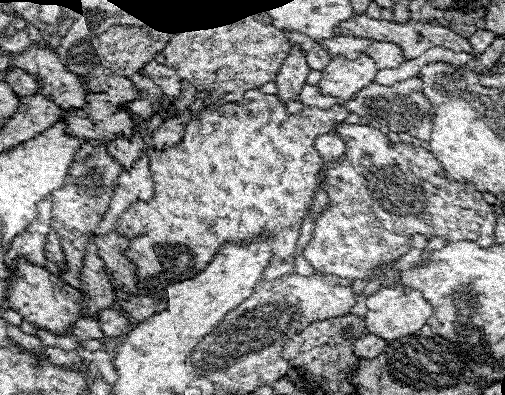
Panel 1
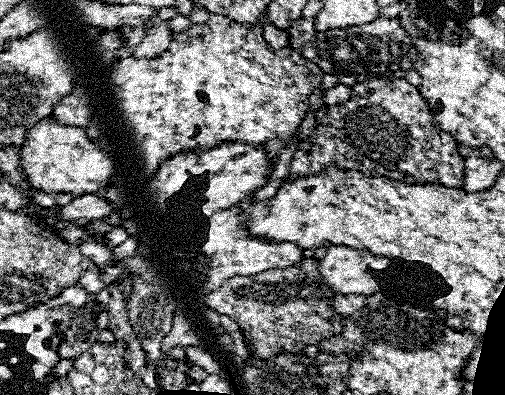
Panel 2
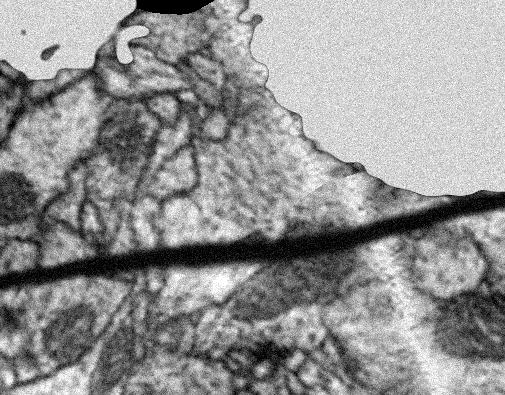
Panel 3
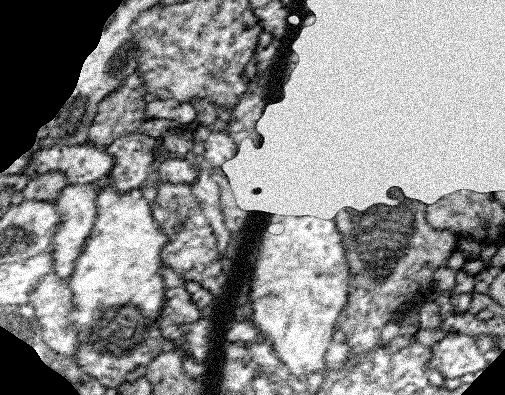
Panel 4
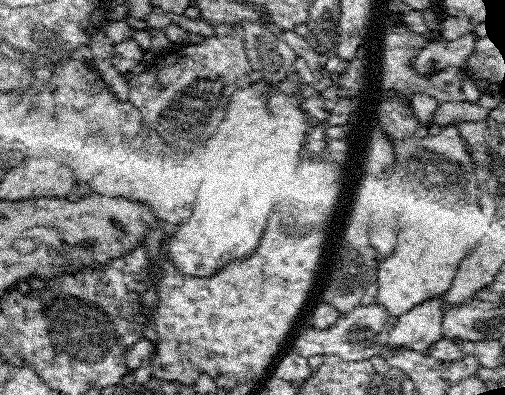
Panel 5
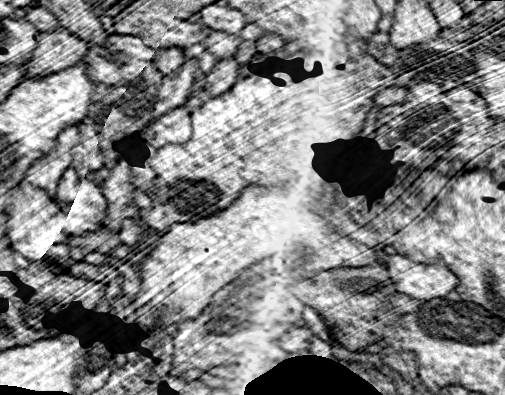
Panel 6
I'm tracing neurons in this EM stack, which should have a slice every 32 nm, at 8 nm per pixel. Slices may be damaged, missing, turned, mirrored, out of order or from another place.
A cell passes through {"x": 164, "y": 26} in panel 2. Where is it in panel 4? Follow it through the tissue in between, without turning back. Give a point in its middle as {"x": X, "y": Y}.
{"x": 220, "y": 148}

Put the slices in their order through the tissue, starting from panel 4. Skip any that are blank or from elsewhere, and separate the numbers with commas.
4, 1, 3, 6, 5, 2

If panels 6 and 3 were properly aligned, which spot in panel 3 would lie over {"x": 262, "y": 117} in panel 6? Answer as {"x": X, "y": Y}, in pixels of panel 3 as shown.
{"x": 259, "y": 163}

